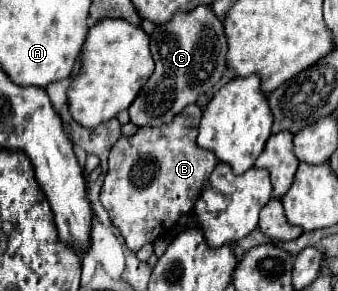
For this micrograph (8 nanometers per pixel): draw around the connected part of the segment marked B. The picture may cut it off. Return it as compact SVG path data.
M191 104L171 124L159 128L143 126L131 138L121 136L111 148L101 202L129 250L137 252L141 246L155 242L165 230L173 228L183 214L189 214L205 180L217 166L215 154L201 150L195 142L201 114L201 108Z

